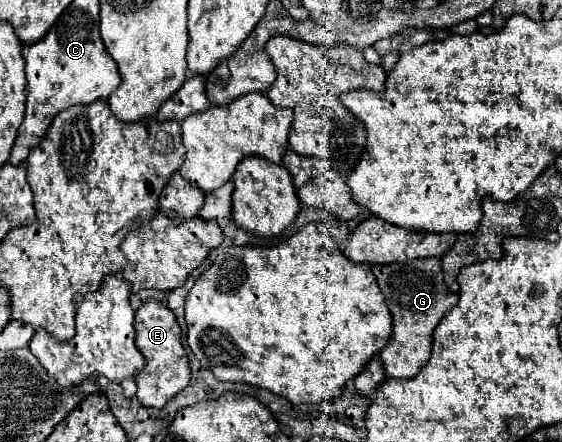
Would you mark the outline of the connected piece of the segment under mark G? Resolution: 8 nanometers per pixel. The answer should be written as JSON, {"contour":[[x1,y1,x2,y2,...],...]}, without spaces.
{"contour":[[438,257,414,259,402,265,374,265,372,271,392,313,392,339,380,353,386,377,412,379,430,359,432,331,440,323,440,319,458,303,458,295,452,293,444,283]]}

